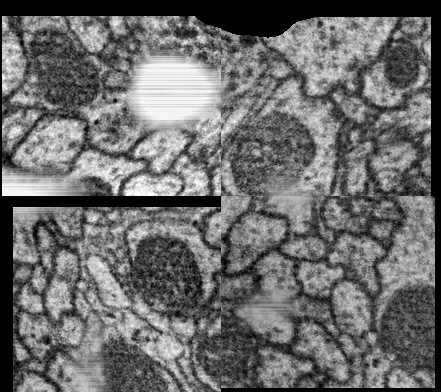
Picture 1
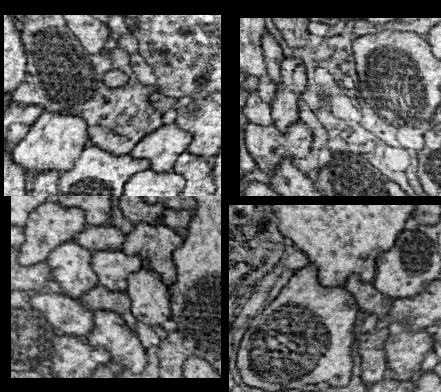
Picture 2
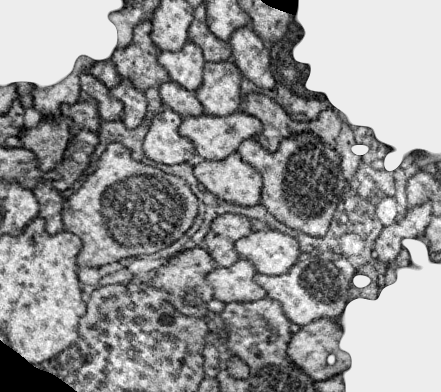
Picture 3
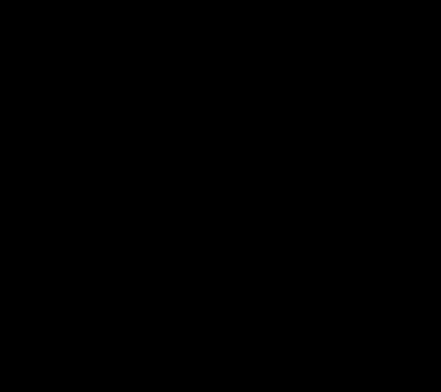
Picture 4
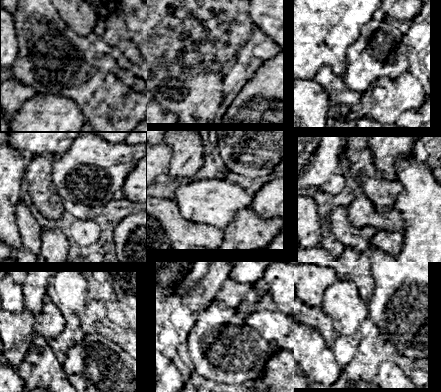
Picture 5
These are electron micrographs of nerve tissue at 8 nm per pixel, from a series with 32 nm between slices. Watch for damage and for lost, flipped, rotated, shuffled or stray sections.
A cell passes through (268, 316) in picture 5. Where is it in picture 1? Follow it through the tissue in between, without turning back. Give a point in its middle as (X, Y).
(268, 323)

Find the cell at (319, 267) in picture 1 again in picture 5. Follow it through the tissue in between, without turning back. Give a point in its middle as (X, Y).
(311, 281)

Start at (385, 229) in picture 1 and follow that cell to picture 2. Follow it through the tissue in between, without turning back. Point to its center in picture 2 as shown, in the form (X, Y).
(178, 220)

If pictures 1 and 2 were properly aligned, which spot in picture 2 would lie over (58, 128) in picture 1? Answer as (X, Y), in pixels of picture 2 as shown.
(60, 127)

